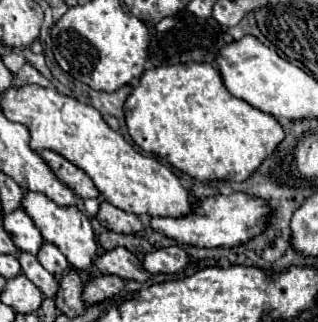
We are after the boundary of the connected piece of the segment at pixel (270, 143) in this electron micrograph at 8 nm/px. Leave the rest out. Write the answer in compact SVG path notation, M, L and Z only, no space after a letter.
M176 63L144 71L140 85L124 101L124 115L128 133L142 151L166 159L172 167L198 181L246 181L284 139L284 131L272 115L228 93L212 63Z

